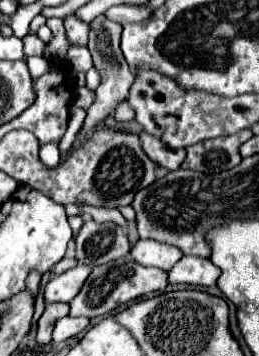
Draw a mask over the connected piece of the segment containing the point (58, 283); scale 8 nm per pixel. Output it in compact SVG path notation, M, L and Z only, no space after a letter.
M78 264L76 268L60 274L60 276L52 276L46 284L44 284L44 302L70 302L74 298L74 294L78 294L78 290L82 288L86 276L90 274L90 266L86 264Z

